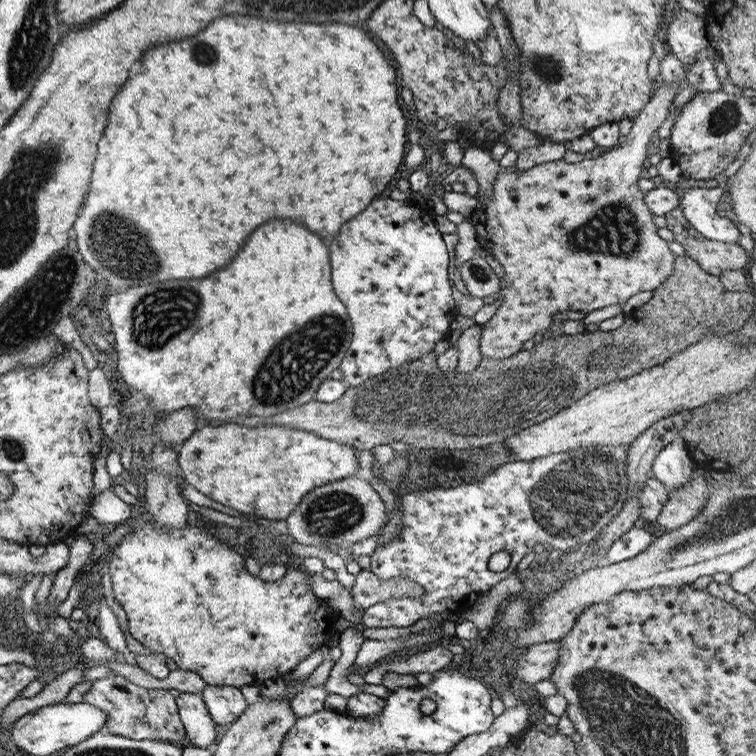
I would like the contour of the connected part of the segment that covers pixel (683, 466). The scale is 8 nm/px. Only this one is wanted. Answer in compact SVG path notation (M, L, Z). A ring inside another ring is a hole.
M680 436L656 455L652 463L653 477L660 480L669 493L684 488L692 480L693 468L687 443Z

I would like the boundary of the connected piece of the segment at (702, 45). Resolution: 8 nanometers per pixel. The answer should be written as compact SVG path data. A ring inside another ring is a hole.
M684 8L674 10L673 20L666 23L662 34L668 49L678 56L683 66L693 65L709 46L705 18Z

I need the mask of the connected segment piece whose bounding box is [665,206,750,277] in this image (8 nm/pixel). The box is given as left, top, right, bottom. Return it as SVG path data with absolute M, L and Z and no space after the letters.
M679 206L672 210L666 217L666 228L676 235L676 241L680 243L684 249L685 254L693 258L708 274L718 277L724 271L740 270L743 271L749 267L748 252L739 246L739 244L726 244L724 242L716 242L703 238L688 222L688 219L682 213Z

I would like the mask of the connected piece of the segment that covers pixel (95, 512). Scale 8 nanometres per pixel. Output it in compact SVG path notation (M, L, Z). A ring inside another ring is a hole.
M111 488L98 492L90 508L91 516L102 526L124 522L131 512L130 504L121 500Z

